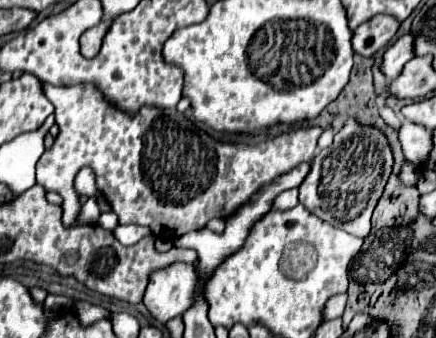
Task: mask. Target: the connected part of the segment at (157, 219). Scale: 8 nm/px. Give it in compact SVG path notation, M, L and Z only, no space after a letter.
M43 84L45 86L45 96L49 98L49 102L55 106L55 122L59 126L59 134L53 142L51 148L45 150L45 154L41 156L39 164L37 164L37 182L45 188L46 192L57 192L62 198L62 222L65 227L75 227L75 218L81 210L81 202L79 202L79 196L77 192L73 190L74 179L78 168L81 166L89 166L95 170L95 176L97 176L97 188L103 192L105 200L109 202L109 206L113 208L113 212L119 216L119 224L139 224L139 226L149 226L153 230L153 234L157 238L169 238L169 240L175 240L191 230L201 230L207 226L209 220L213 218L229 218L235 210L239 210L243 204L247 204L265 184L273 182L277 176L281 174L287 174L289 170L297 168L301 162L311 162L315 158L315 150L317 150L317 140L321 136L321 128L319 126L307 126L307 128L299 128L291 134L281 134L281 136L275 136L273 140L267 140L267 142L261 142L261 144L255 144L255 146L249 146L249 144L223 144L223 142L217 142L213 140L209 134L205 134L203 130L199 130L189 118L185 118L183 114L179 114L175 108L171 110L157 110L157 108L141 108L135 116L129 116L121 110L117 110L115 106L109 106L103 98L101 98L101 92L95 90L93 86L65 86L65 88L57 88L57 86L51 86L51 84Z

